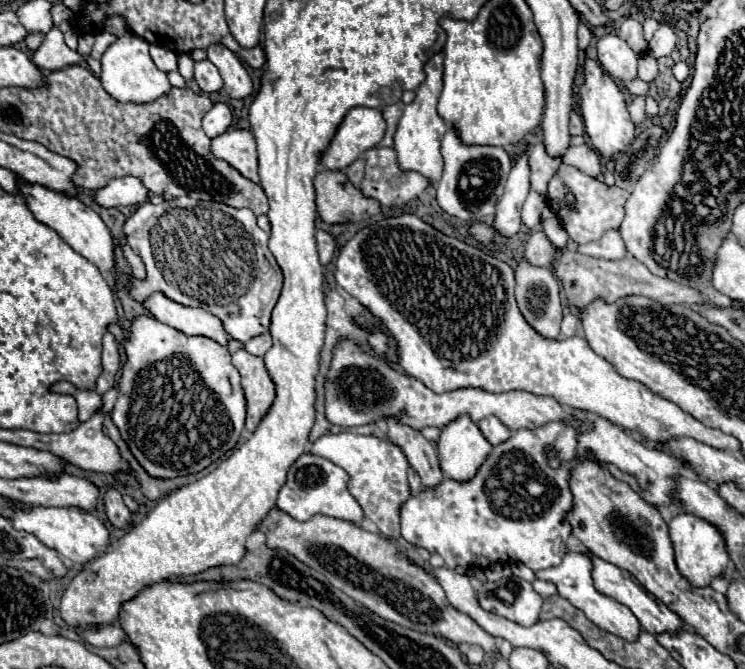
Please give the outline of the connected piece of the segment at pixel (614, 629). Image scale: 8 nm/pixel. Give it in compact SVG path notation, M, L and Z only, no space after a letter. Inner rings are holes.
M569 552L569 554L563 556L563 562L561 562L559 566L551 568L549 572L543 572L543 570L537 572L537 578L541 578L541 580L551 580L551 582L557 586L559 594L561 594L563 598L567 598L573 606L577 606L579 610L583 610L585 616L587 616L589 620L593 620L599 628L603 628L603 630L607 630L607 632L611 632L611 634L615 634L615 636L619 636L619 638L623 638L623 640L627 640L627 642L635 642L637 636L641 634L641 624L639 624L639 620L635 618L635 614L633 614L627 606L623 606L623 604L615 602L613 598L603 596L601 592L595 590L593 578L591 578L591 566L593 566L593 564L591 564L591 560L589 560L587 554Z

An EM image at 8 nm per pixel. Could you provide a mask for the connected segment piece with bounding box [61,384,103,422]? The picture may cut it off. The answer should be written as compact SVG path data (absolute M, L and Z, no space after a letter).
M61 384L61 386L65 386L65 390L77 398L77 404L79 404L79 420L81 422L89 420L95 412L99 412L103 408L103 400L101 400L101 396L97 392L77 390L71 384Z

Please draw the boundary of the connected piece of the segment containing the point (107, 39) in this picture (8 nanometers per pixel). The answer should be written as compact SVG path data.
M107 31L95 35L95 42L91 51L91 56L100 60L107 48L115 42L117 37Z

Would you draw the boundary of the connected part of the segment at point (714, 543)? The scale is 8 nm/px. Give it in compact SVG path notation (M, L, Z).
M681 512L669 522L669 534L671 534L673 548L675 548L677 568L691 586L695 586L695 588L711 586L711 580L719 578L725 572L729 554L725 550L725 540L715 526L711 526L709 522L693 516L693 514Z

